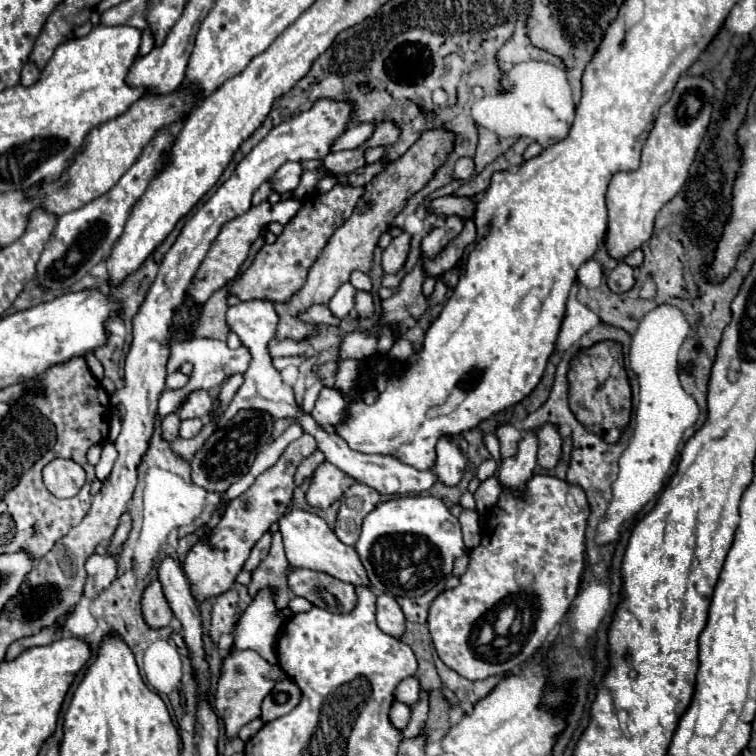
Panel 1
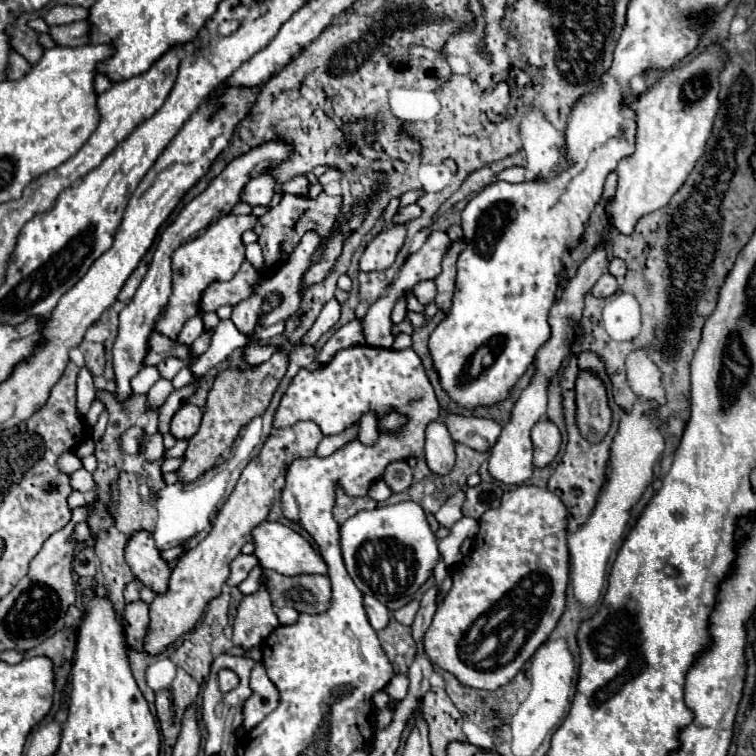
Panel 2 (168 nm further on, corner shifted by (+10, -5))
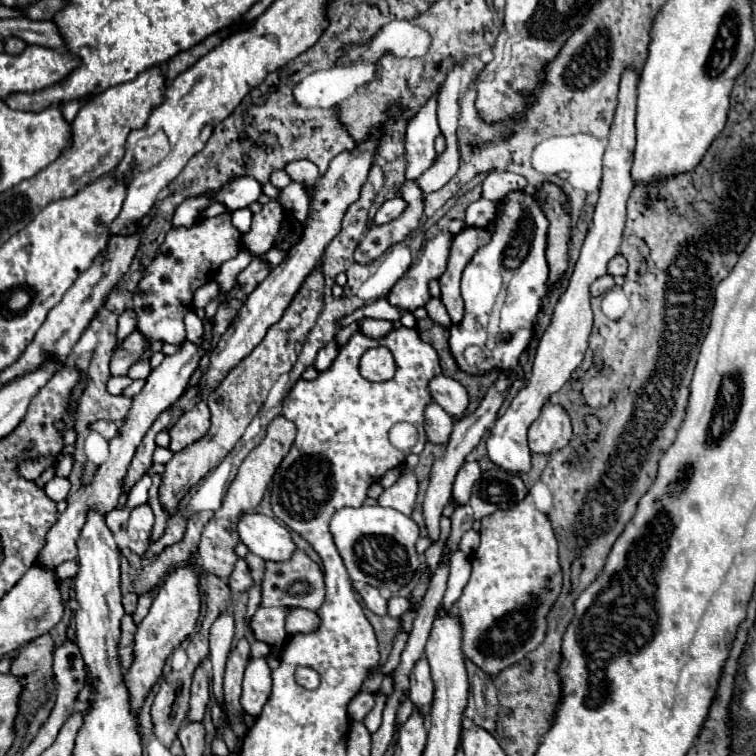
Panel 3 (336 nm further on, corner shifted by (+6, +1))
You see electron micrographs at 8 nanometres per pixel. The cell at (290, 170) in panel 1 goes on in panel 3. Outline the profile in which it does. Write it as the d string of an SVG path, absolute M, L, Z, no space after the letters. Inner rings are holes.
M243 175L217 189L213 199L217 199L221 205L225 205L229 213L233 213L235 209L249 207L253 201L259 199L259 195L261 195L261 183Z

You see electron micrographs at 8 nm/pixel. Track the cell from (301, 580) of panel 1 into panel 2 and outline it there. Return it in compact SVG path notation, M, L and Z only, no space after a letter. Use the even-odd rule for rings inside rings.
M267 569L265 585L273 607L293 607L299 613L319 615L331 605L331 581L323 575L285 577Z

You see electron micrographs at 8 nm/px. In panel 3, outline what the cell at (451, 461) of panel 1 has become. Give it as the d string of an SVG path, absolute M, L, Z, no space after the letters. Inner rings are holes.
M437 403L425 407L425 433L431 443L447 443L453 431L453 417Z

